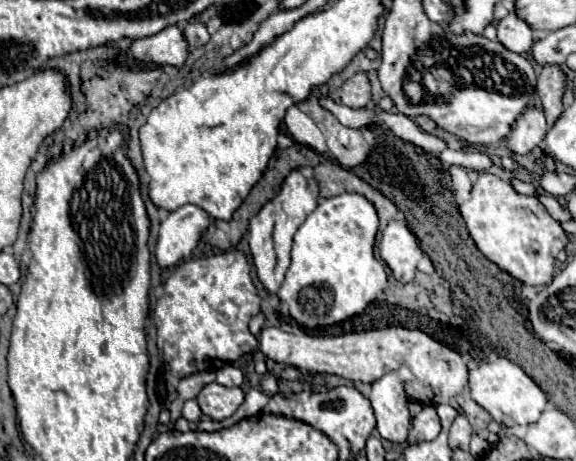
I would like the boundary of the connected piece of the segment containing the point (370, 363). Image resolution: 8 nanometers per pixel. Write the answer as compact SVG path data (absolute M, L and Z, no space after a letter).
M277 327L261 329L259 333L259 345L261 351L283 365L293 365L301 371L309 373L329 373L339 375L349 381L361 381L361 383L373 383L379 377L383 377L389 371L399 369L401 365L409 367L413 377L411 381L405 381L405 393L411 401L419 401L423 405L453 405L459 415L467 417L471 421L473 433L483 435L487 431L487 425L491 423L491 415L479 407L471 395L469 395L469 383L467 383L467 365L463 363L461 355L423 331L413 331L405 327L385 327L385 329L371 329L361 333L345 333L335 337L317 337L317 335L295 335L285 333Z

